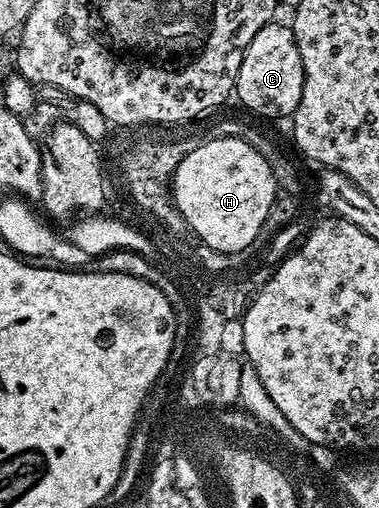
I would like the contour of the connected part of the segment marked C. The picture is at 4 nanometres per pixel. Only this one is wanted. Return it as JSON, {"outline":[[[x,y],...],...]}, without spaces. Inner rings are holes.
{"outline":[[[281,21],[268,23],[256,36],[244,52],[240,72],[234,81],[233,93],[254,114],[262,118],[286,118],[293,115],[300,104],[300,92],[304,84],[304,72],[294,31],[289,25],[281,26]]]}

